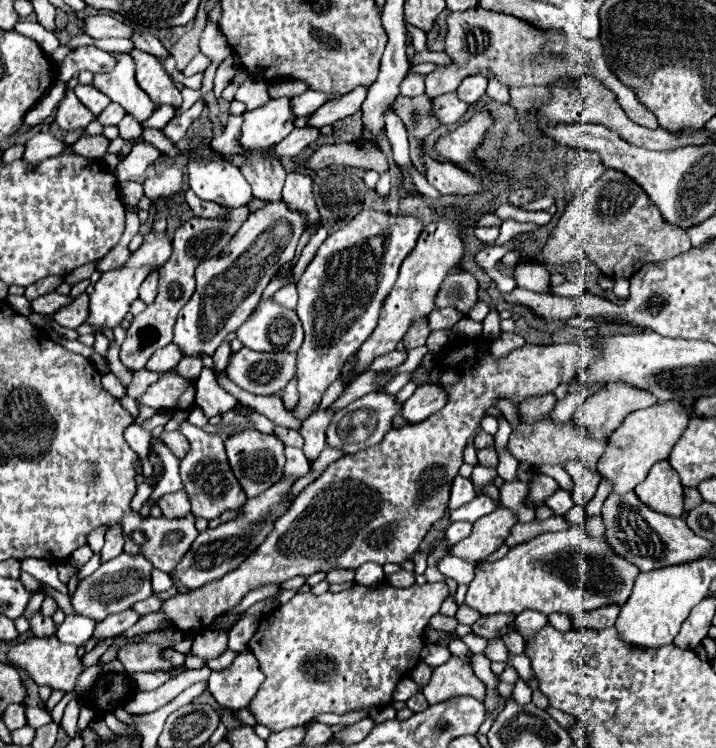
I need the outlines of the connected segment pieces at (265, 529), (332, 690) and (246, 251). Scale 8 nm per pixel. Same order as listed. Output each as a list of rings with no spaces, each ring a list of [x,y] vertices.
[[[281,478],[277,484],[273,484],[271,488],[261,492],[259,496],[249,498],[245,502],[245,506],[239,508],[237,518],[227,520],[213,530],[201,532],[197,536],[197,540],[193,542],[193,546],[189,548],[189,552],[183,556],[181,564],[177,566],[177,580],[181,580],[185,586],[195,590],[195,588],[201,588],[213,580],[223,578],[227,572],[239,568],[239,564],[247,556],[251,556],[259,548],[259,544],[263,544],[263,540],[273,530],[273,524],[277,522],[277,518],[289,510],[293,484],[295,484],[293,478]]]
[[[379,582],[375,586],[363,586],[363,584],[353,584],[347,590],[341,592],[325,592],[321,596],[315,596],[311,592],[297,592],[295,598],[291,598],[287,604],[277,606],[271,614],[267,614],[265,618],[261,618],[257,632],[253,634],[253,638],[249,640],[249,650],[253,652],[253,656],[257,658],[261,672],[265,674],[265,682],[261,684],[255,700],[249,704],[249,710],[253,712],[253,716],[257,718],[259,724],[265,724],[267,728],[271,728],[271,732],[279,732],[285,728],[295,728],[295,726],[303,726],[309,724],[317,714],[321,712],[333,712],[333,714],[347,714],[351,710],[363,710],[363,708],[377,708],[377,706],[387,706],[393,702],[393,692],[395,686],[401,678],[405,678],[421,660],[421,650],[425,646],[425,626],[429,622],[431,616],[435,616],[443,604],[443,600],[449,596],[449,586],[445,582],[433,582],[433,584],[413,584],[409,588],[395,588],[389,582]]]
[[[285,202],[265,204],[249,214],[237,236],[211,260],[203,260],[195,268],[197,288],[175,324],[173,344],[183,356],[213,356],[227,334],[235,332],[259,304],[263,290],[281,266],[293,260],[299,236],[303,234],[305,216],[289,210]]]

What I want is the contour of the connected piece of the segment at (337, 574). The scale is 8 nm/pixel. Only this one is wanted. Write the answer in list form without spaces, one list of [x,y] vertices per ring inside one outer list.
[[[333,570],[327,574],[327,580],[331,584],[341,584],[341,582],[353,582],[355,570]]]

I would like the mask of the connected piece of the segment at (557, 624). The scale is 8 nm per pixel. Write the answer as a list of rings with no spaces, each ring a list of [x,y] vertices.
[[[551,614],[551,616],[549,616],[549,624],[551,624],[555,630],[561,630],[561,632],[567,632],[567,630],[573,626],[571,618],[565,616],[565,614]]]

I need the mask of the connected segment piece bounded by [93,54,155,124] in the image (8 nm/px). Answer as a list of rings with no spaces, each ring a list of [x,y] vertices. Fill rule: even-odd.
[[[117,54],[117,68],[113,68],[113,72],[107,72],[105,76],[95,76],[93,86],[113,102],[123,106],[125,112],[131,114],[139,124],[143,124],[153,114],[155,104],[137,86],[133,72],[133,58],[129,54]]]

